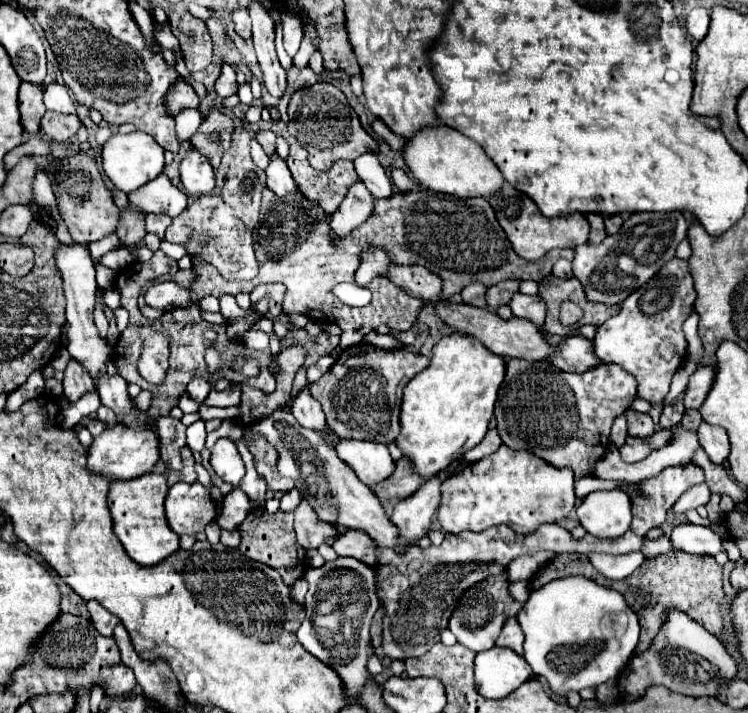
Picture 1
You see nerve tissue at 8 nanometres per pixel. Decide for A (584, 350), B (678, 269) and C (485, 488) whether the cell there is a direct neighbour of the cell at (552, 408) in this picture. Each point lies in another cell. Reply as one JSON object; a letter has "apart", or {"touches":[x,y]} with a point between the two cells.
{"A":{"touches":[572,372]},"B":{"touches":[628,373]},"C":{"touches":[541,458]}}

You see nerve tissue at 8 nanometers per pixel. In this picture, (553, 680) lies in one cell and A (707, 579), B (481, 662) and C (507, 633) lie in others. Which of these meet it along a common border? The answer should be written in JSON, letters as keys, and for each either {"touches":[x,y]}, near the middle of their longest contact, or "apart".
{"A":{"touches":[631,608]},"B":{"touches":[528,664]},"C":{"touches":[523,634]}}

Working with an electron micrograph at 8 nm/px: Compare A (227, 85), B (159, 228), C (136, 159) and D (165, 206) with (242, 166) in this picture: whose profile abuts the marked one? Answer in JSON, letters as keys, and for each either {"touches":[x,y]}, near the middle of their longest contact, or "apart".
{"A":"apart","B":{"touches":[166,228]},"C":"apart","D":{"touches":[180,214]}}

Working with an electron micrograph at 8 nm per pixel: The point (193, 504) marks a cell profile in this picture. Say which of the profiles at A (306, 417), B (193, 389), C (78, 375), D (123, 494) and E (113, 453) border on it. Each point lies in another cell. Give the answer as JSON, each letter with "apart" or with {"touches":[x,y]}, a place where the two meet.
{"A":"apart","B":"apart","C":"apart","D":{"touches":[165,515]},"E":"apart"}

